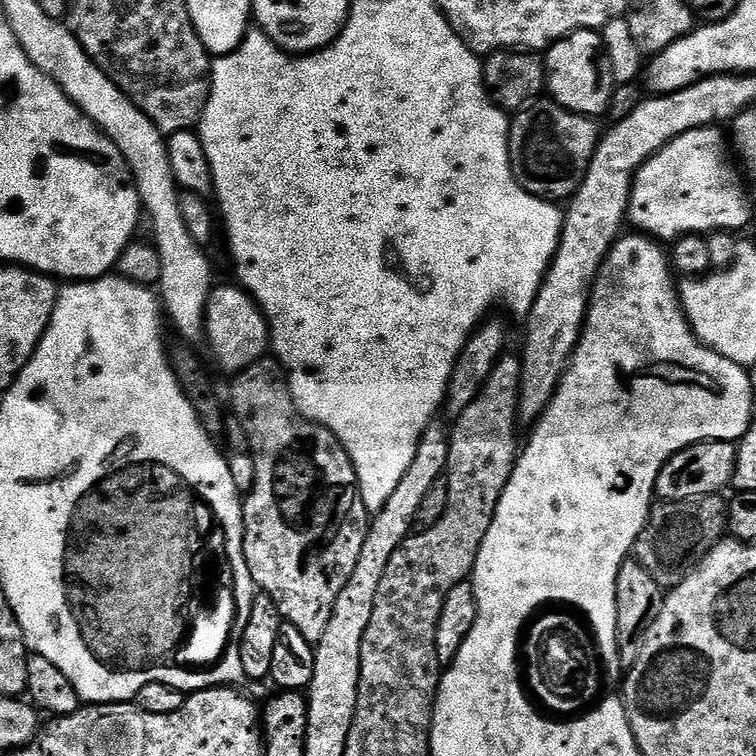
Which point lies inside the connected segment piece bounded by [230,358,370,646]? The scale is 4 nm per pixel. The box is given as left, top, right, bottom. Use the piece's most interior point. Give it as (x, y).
(304, 521)

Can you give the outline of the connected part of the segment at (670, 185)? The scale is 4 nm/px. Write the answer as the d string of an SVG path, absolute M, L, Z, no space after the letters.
M716 126L690 130L658 150L636 171L632 177L628 220L637 233L660 242L675 242L680 236L693 234L736 234L751 222L752 204L744 189L741 169L730 155L725 133L723 136L720 131Z

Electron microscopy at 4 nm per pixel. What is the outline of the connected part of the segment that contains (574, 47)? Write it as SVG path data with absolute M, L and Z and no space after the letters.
M599 31L571 32L547 49L543 62L547 95L579 116L600 118L612 100L611 119L617 121L626 118L626 114L631 114L641 102L642 88L639 83L616 84L614 87L610 62L604 53L604 38Z

